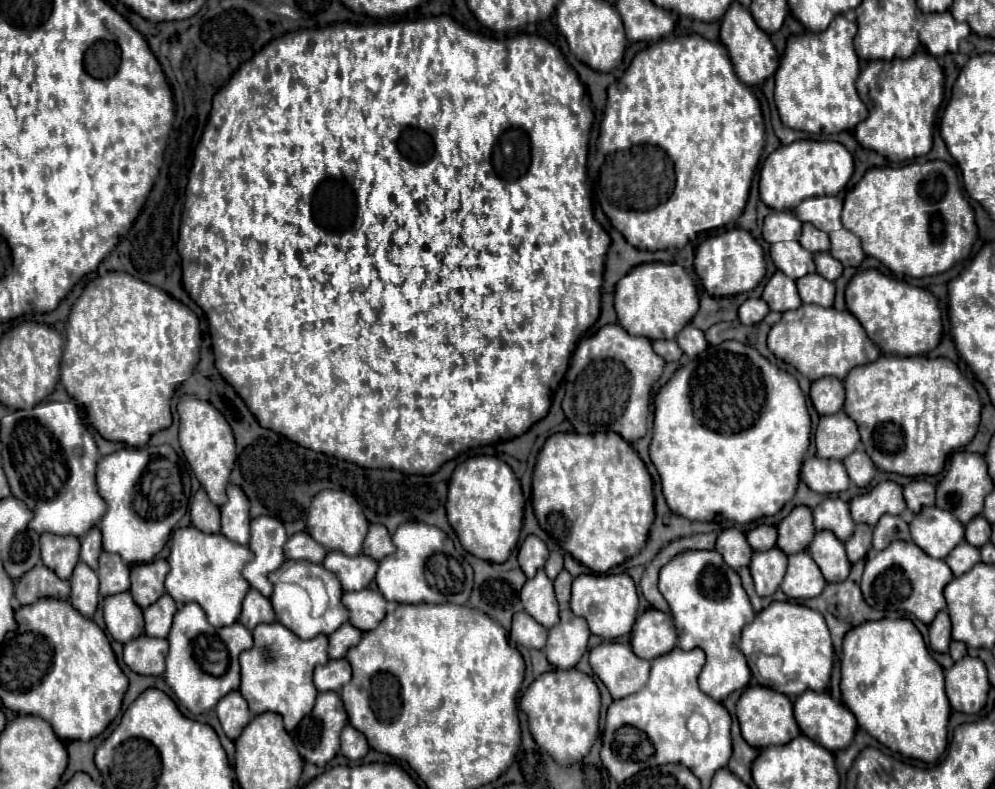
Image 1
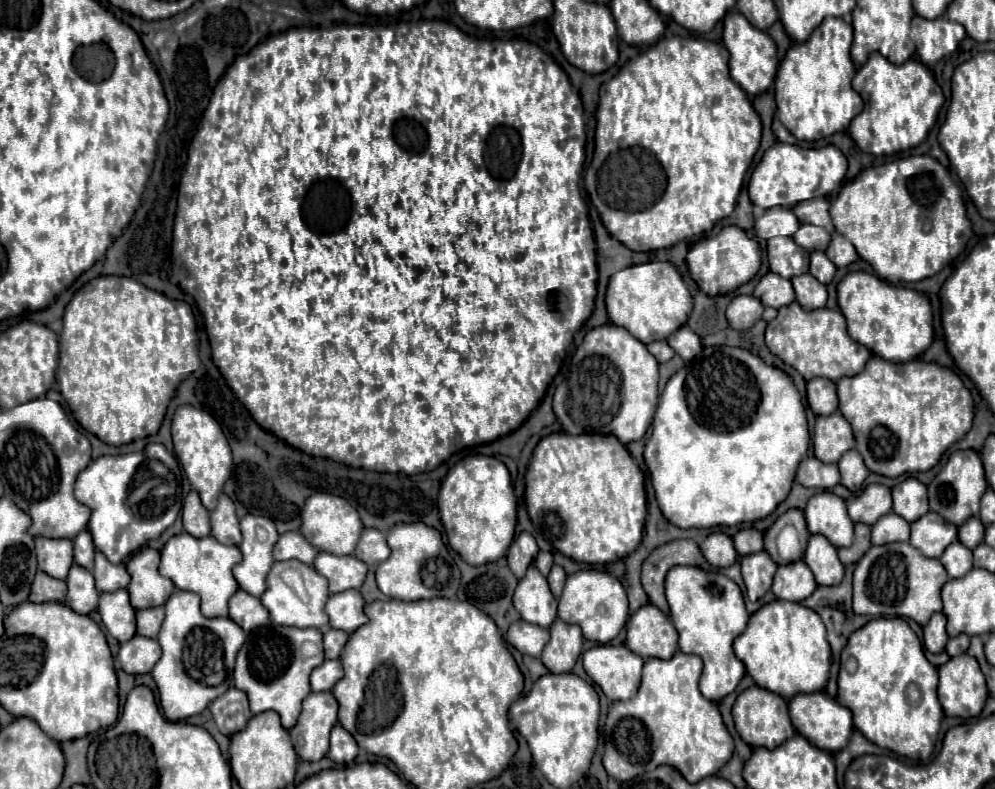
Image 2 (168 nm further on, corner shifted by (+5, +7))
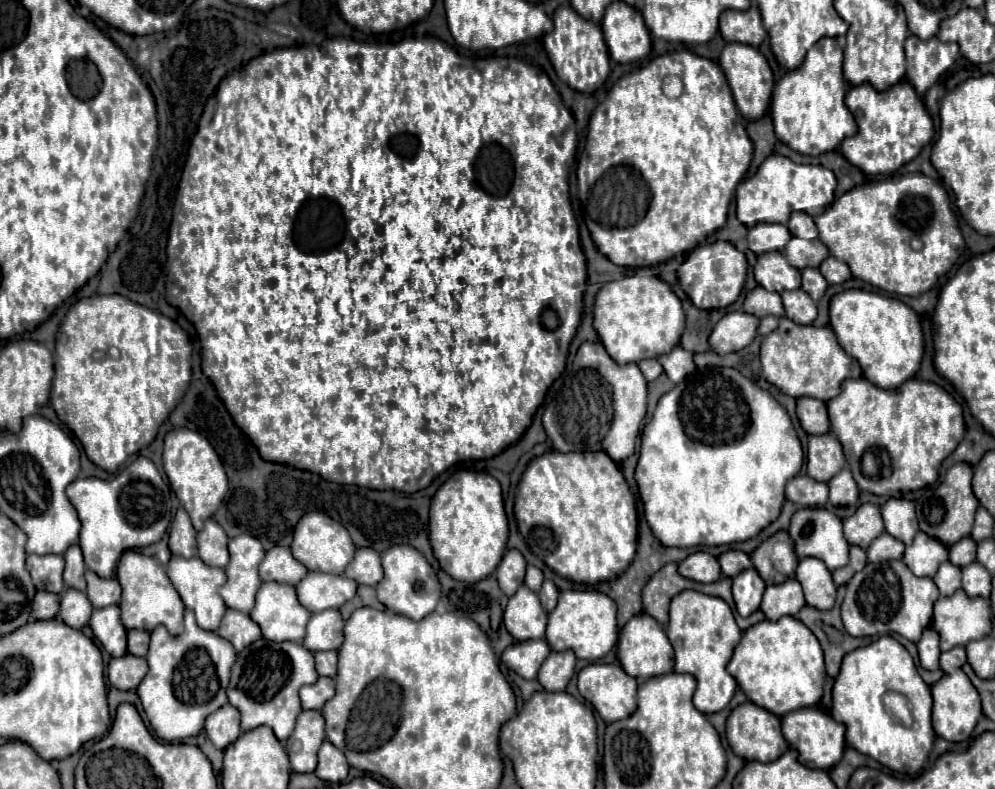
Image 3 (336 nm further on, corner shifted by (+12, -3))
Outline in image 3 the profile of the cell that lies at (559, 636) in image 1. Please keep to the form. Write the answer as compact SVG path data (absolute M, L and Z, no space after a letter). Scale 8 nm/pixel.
M552 651L538 673L538 681L546 691L564 691L576 669L576 655L572 651Z

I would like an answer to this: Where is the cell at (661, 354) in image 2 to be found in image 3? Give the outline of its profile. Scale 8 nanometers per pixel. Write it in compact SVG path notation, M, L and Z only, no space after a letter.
M646 359L646 361L640 361L638 363L640 371L644 373L646 381L654 381L660 373L662 373L662 365L656 361L656 359Z

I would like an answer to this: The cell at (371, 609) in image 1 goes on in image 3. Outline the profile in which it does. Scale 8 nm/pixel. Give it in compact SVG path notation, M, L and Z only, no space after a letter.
M326 609L324 613L316 613L310 617L306 625L306 637L302 645L316 653L338 649L344 639L344 621L336 609Z

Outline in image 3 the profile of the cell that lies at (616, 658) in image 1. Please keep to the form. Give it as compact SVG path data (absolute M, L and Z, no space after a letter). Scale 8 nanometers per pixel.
M594 663L594 665L584 667L578 673L580 695L598 711L604 723L620 721L624 717L630 717L636 711L636 689L638 689L638 681L634 677L628 677L620 665Z

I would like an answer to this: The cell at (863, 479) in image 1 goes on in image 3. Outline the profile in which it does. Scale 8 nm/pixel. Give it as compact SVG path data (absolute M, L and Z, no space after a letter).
M844 467L840 473L836 473L836 477L832 477L828 481L828 487L830 487L830 503L834 507L856 505L860 489L858 489L856 481L852 481L852 473L848 467Z

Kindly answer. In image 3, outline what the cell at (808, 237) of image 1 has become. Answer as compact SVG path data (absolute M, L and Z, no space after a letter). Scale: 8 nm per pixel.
M792 237L784 249L784 255L792 267L806 269L806 267L818 267L820 261L824 261L824 257L828 257L830 253L826 245L820 243L818 239L806 241L806 239Z

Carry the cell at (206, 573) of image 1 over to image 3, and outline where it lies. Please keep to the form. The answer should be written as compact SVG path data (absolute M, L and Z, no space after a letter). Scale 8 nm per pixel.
M172 557L170 563L166 565L166 573L168 573L168 577L170 577L174 589L178 591L180 599L184 601L184 605L196 613L196 623L198 623L202 629L216 631L218 625L220 625L220 621L222 621L222 615L224 615L224 611L226 611L224 601L222 601L220 595L218 595L218 587L226 581L224 569L210 567L210 565L206 565L204 561L200 561L198 557L192 557L192 559Z

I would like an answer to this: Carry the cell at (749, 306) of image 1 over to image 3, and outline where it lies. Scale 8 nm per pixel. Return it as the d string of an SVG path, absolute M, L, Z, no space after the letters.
M732 311L724 315L710 333L708 337L710 349L716 351L718 355L740 351L754 341L758 333L758 325L760 325L758 317L752 317L750 313L742 313L742 311Z

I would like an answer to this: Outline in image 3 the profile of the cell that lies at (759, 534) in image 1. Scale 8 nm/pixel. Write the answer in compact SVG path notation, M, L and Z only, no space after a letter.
M726 551L718 557L718 563L720 563L720 571L724 577L736 577L736 573L742 573L744 569L750 569L752 567L752 561L746 553L742 551Z

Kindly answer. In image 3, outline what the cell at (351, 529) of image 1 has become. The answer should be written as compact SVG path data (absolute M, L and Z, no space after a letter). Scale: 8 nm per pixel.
M318 511L306 513L298 521L290 549L292 549L292 555L296 557L296 561L300 561L308 571L322 571L322 573L332 573L332 575L342 575L348 561L352 561L354 551L356 551L348 531L338 521L334 521L328 515L318 513Z

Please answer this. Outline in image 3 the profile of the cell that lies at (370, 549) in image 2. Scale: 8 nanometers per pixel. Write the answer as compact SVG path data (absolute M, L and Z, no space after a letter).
M356 549L356 555L346 567L344 575L348 579L354 579L358 585L376 587L380 583L380 577L384 577L380 555L374 549Z

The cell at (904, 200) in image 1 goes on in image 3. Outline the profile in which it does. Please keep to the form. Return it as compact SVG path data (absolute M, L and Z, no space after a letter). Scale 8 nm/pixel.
M922 173L894 175L884 181L870 181L858 185L844 193L840 199L836 199L814 221L820 233L818 239L828 247L832 257L848 263L856 279L862 279L888 293L916 297L930 291L936 285L938 277L944 275L964 251L964 239L950 209L946 189L938 181Z

